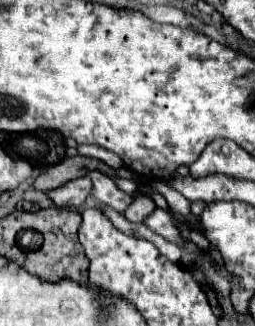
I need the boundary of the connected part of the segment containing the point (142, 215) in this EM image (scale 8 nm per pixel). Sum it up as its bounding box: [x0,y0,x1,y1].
[126,195,156,223]

